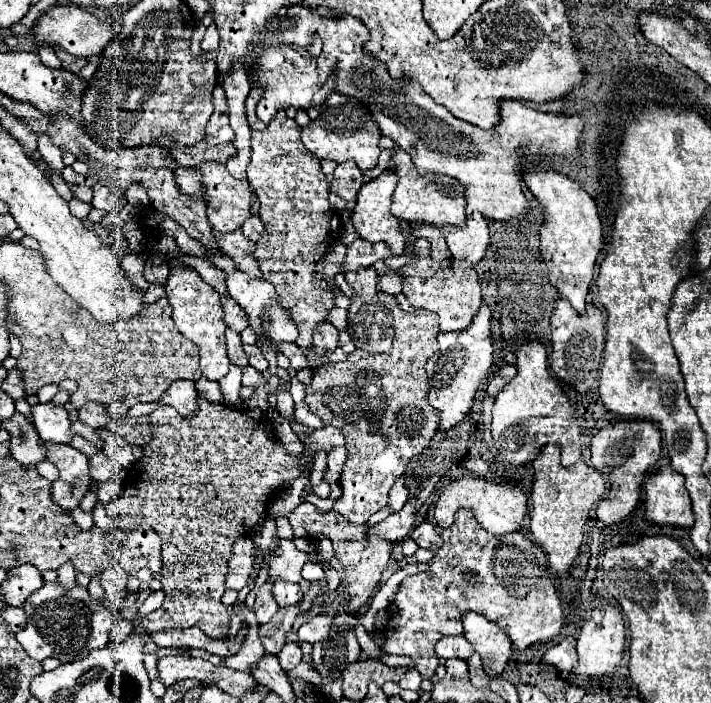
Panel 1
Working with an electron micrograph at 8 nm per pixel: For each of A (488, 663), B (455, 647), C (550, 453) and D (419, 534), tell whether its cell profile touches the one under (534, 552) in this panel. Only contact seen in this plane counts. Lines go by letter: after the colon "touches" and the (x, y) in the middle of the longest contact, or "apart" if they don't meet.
A: touches (487, 619)
B: touches (440, 639)
C: touches (543, 551)
D: touches (441, 544)

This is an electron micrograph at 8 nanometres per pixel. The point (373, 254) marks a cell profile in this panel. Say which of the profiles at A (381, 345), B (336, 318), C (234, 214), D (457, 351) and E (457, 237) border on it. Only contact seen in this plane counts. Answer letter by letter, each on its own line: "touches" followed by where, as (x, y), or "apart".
A: touches (357, 269)
B: apart
C: apart
D: apart
E: apart

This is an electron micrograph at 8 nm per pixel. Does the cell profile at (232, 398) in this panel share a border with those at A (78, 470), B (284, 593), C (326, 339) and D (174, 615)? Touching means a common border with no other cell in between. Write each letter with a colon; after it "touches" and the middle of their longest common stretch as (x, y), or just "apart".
A: apart
B: apart
C: apart
D: touches (231, 406)

